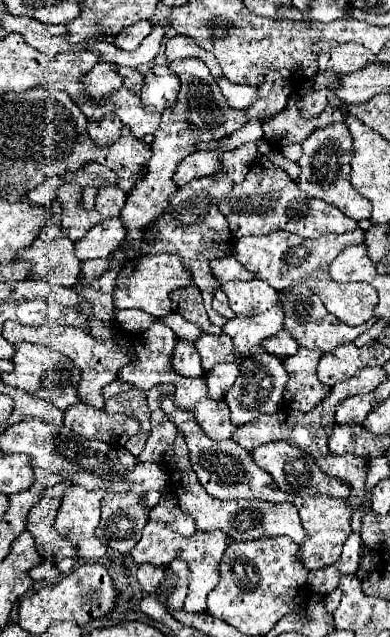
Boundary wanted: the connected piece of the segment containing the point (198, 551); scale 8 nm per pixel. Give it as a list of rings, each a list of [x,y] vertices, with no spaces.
[[[149,522],[141,534],[143,534],[141,540],[131,550],[131,556],[135,558],[135,562],[137,564],[147,562],[147,564],[159,566],[159,564],[169,564],[175,558],[185,560],[191,568],[191,582],[189,582],[189,590],[187,590],[183,608],[189,612],[203,612],[207,594],[219,582],[219,564],[229,546],[229,536],[223,530],[211,530],[211,532],[195,532],[193,536],[185,538],[179,532],[175,532],[171,526],[165,526],[165,522]]]

